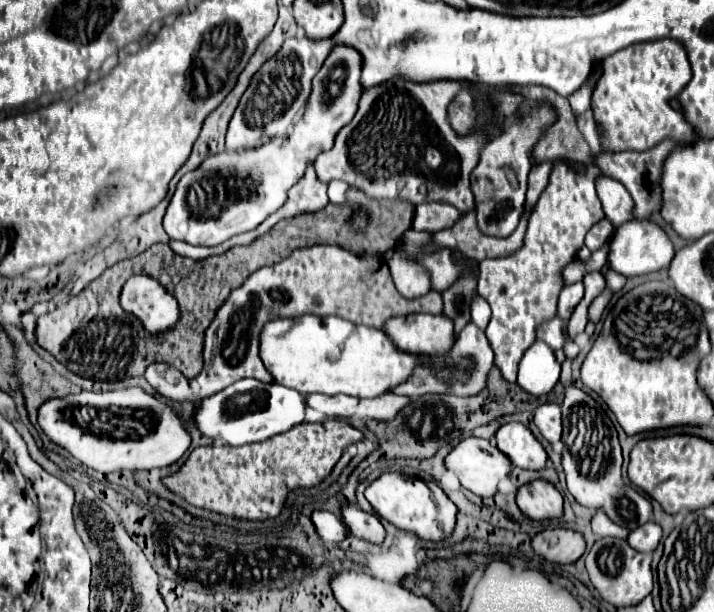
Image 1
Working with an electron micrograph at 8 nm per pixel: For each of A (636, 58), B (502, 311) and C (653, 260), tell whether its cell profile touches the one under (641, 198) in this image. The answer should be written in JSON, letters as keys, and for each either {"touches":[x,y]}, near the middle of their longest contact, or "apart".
{"A":{"touches":[643,150]},"B":{"touches":[596,167]},"C":{"touches":[639,220]}}

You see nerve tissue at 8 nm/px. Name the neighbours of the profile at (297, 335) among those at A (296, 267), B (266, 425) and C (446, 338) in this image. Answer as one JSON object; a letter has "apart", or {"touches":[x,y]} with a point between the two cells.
{"A":{"touches":[299,316]},"B":{"touches":[290,388]},"C":{"touches":[399,346]}}

